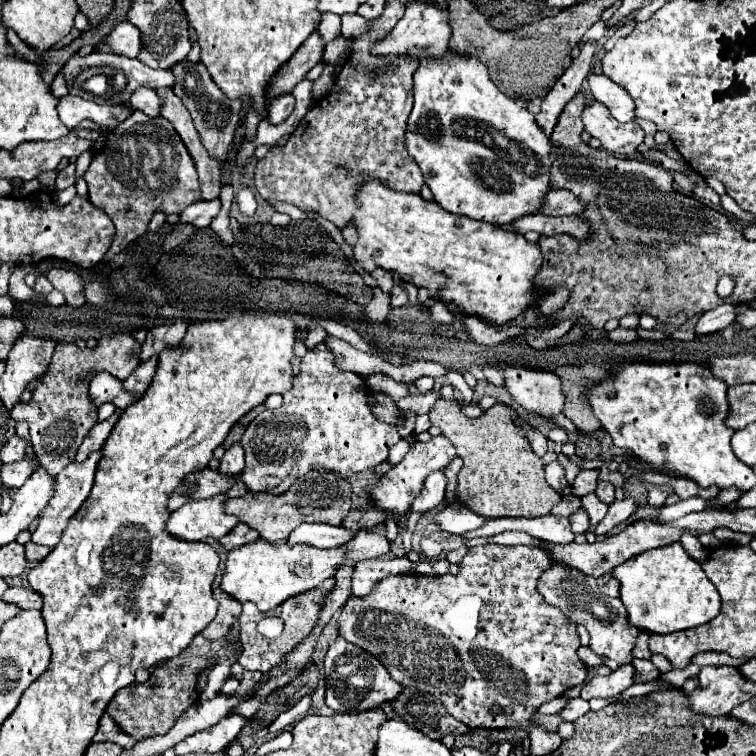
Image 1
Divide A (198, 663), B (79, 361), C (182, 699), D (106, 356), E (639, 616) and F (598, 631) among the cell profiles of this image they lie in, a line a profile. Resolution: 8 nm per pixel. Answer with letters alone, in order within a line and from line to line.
A C
B D
E
F

